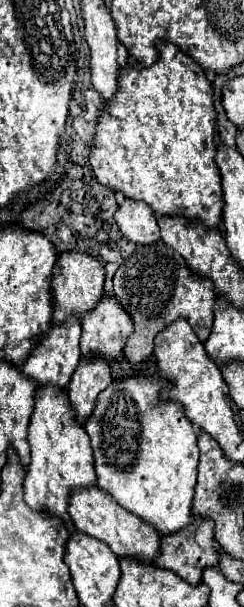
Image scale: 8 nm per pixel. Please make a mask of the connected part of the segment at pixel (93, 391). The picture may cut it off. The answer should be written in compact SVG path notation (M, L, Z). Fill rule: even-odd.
M104 359L80 361L68 385L68 399L76 411L76 421L84 427L96 409L98 395L112 383L110 365Z

